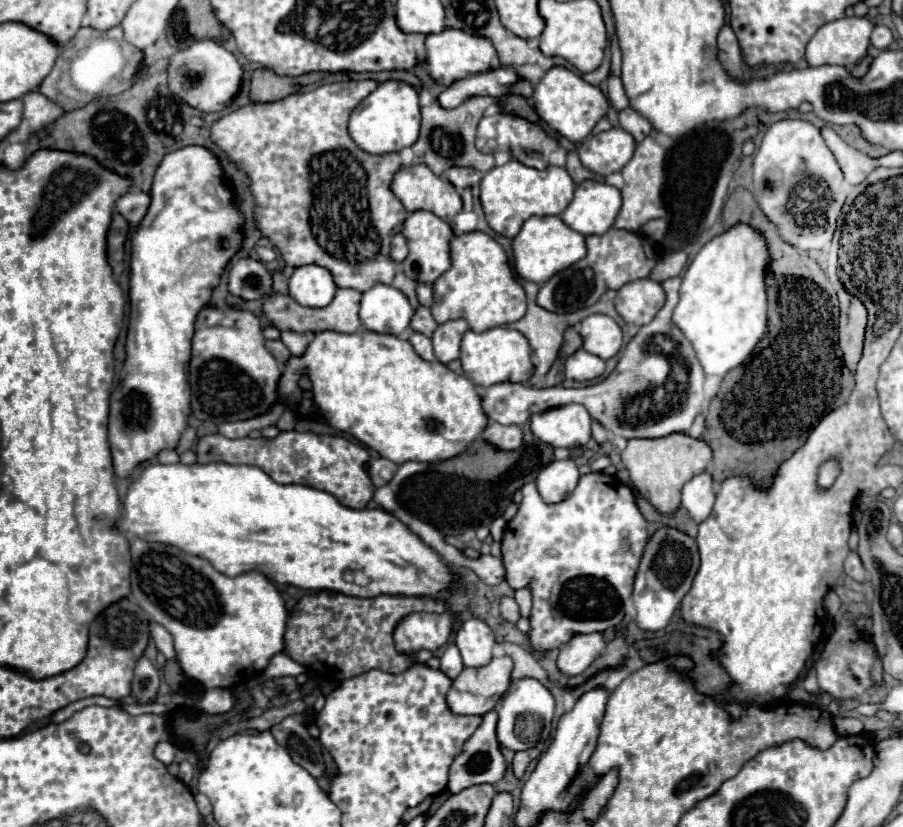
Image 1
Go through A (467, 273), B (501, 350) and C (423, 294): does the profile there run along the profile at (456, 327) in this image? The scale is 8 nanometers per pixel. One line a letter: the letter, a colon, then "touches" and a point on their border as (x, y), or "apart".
A: touches (456, 318)
B: touches (460, 342)
C: apart

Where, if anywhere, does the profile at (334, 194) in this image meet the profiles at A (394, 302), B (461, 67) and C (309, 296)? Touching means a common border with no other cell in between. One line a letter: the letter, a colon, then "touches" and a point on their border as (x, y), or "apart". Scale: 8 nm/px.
A: touches (376, 283)
B: apart
C: touches (322, 267)

